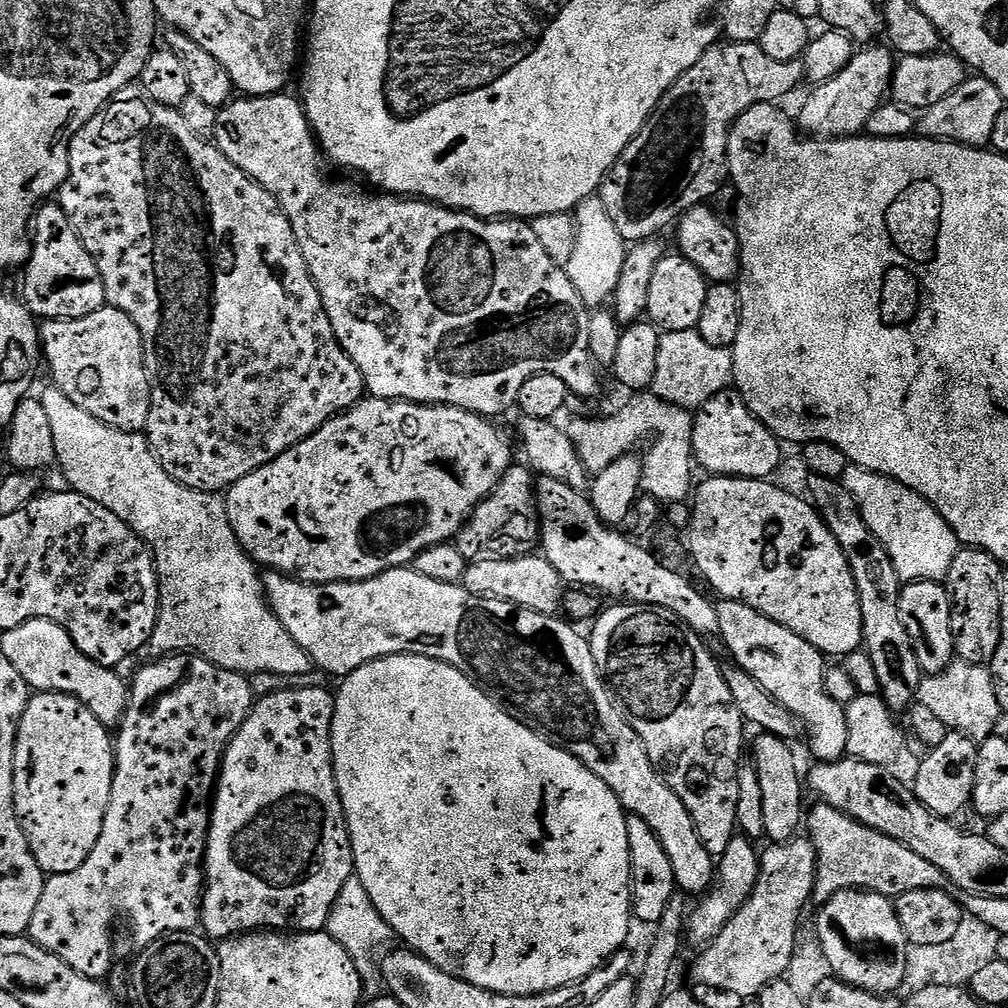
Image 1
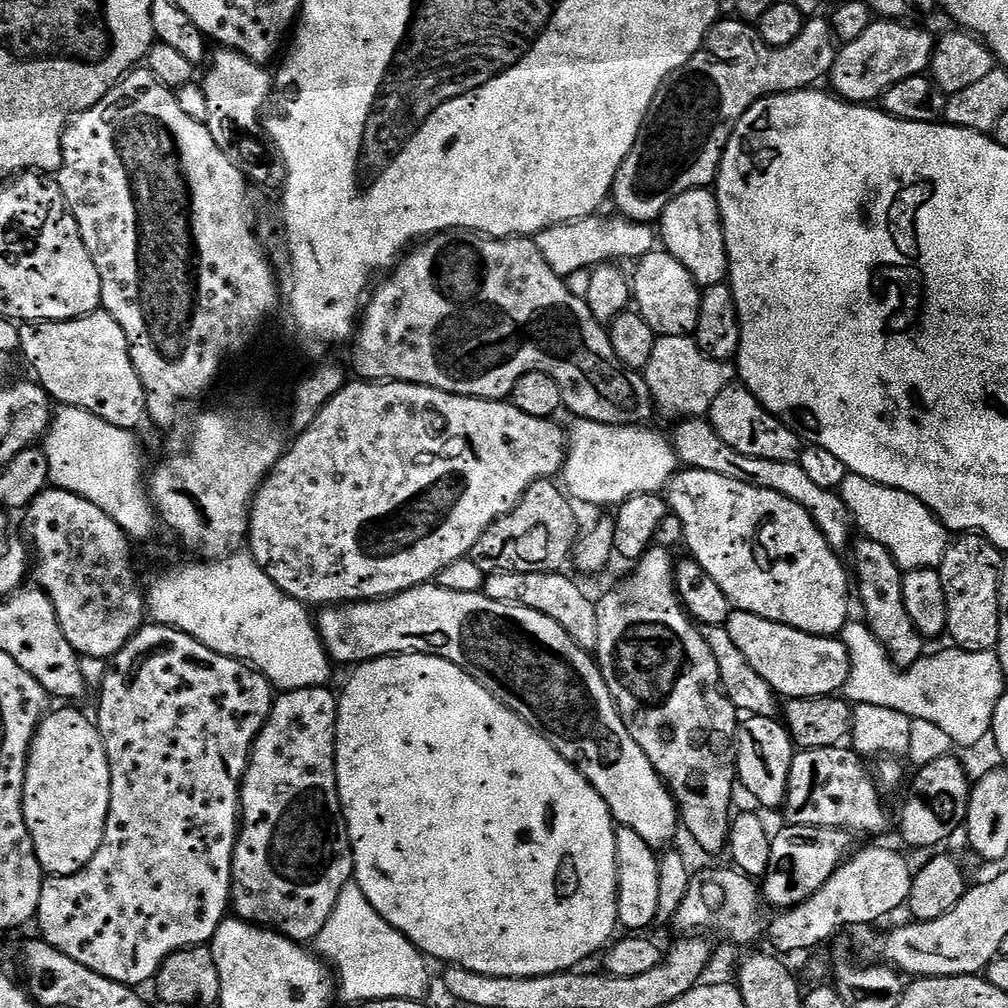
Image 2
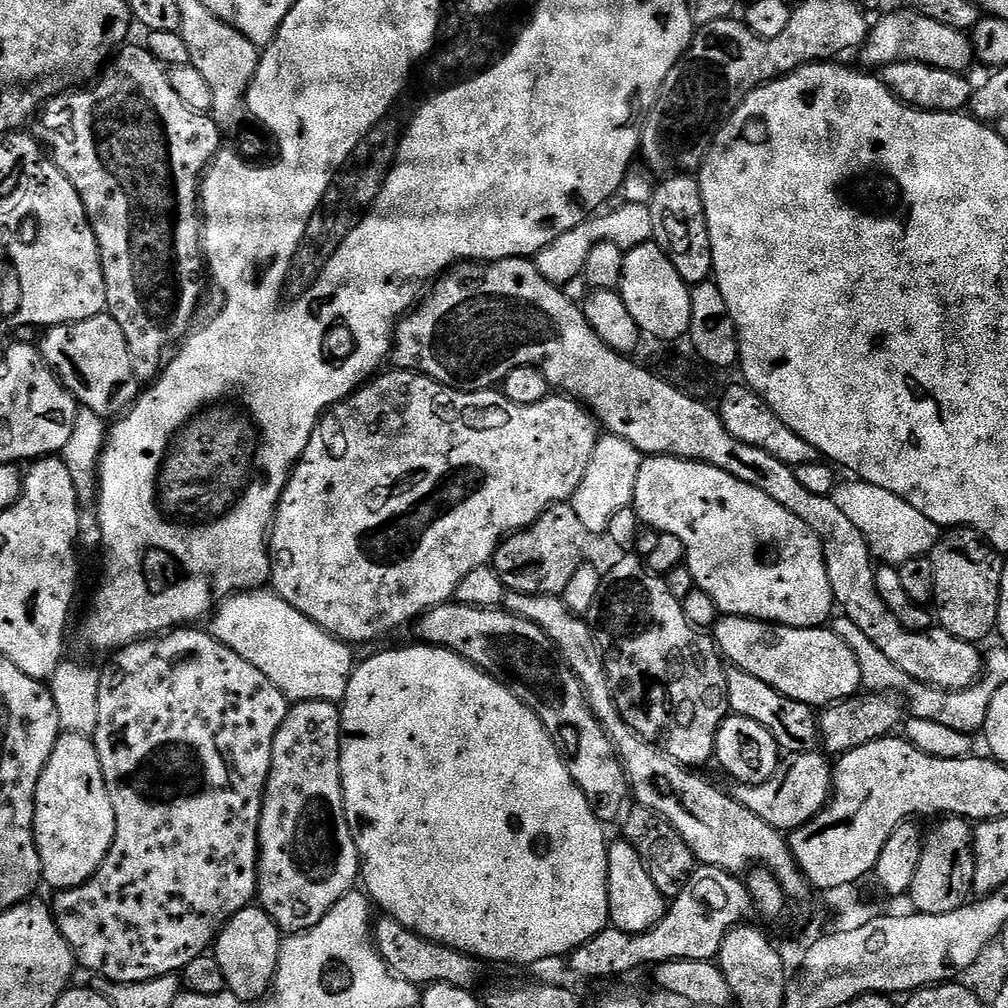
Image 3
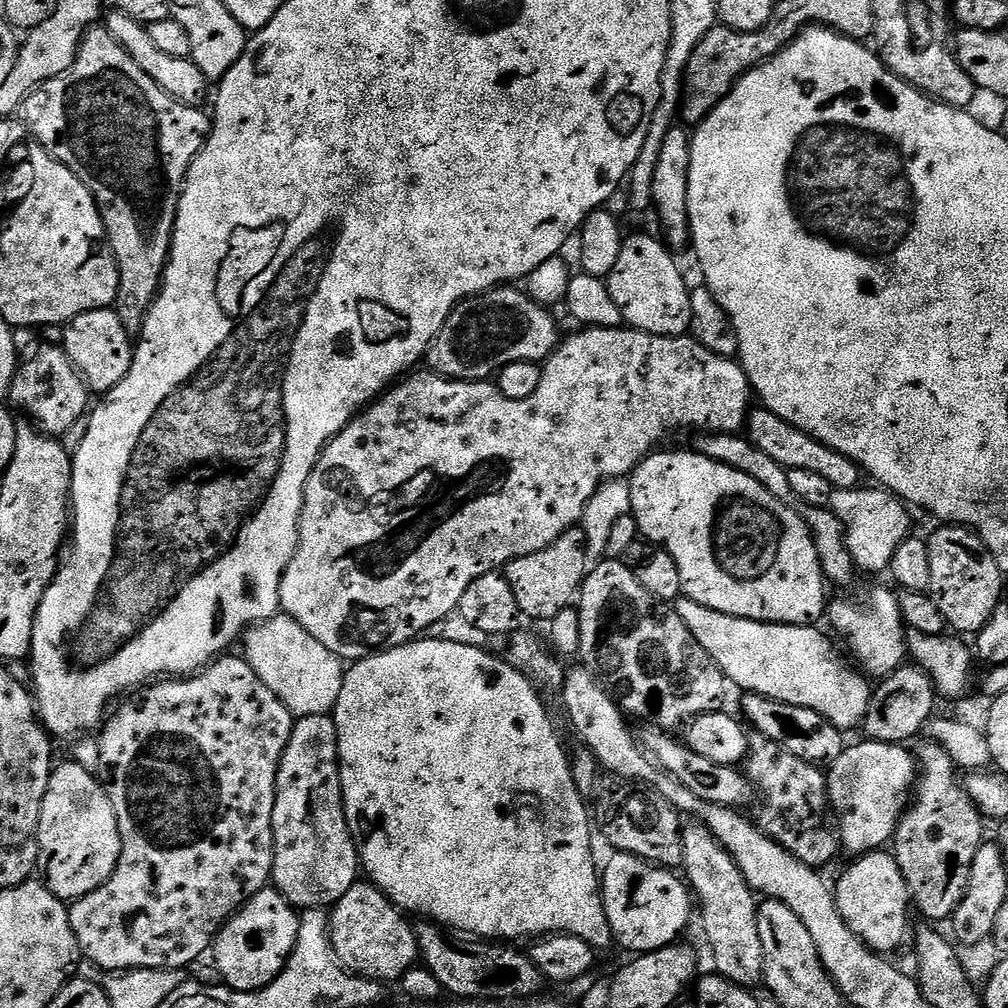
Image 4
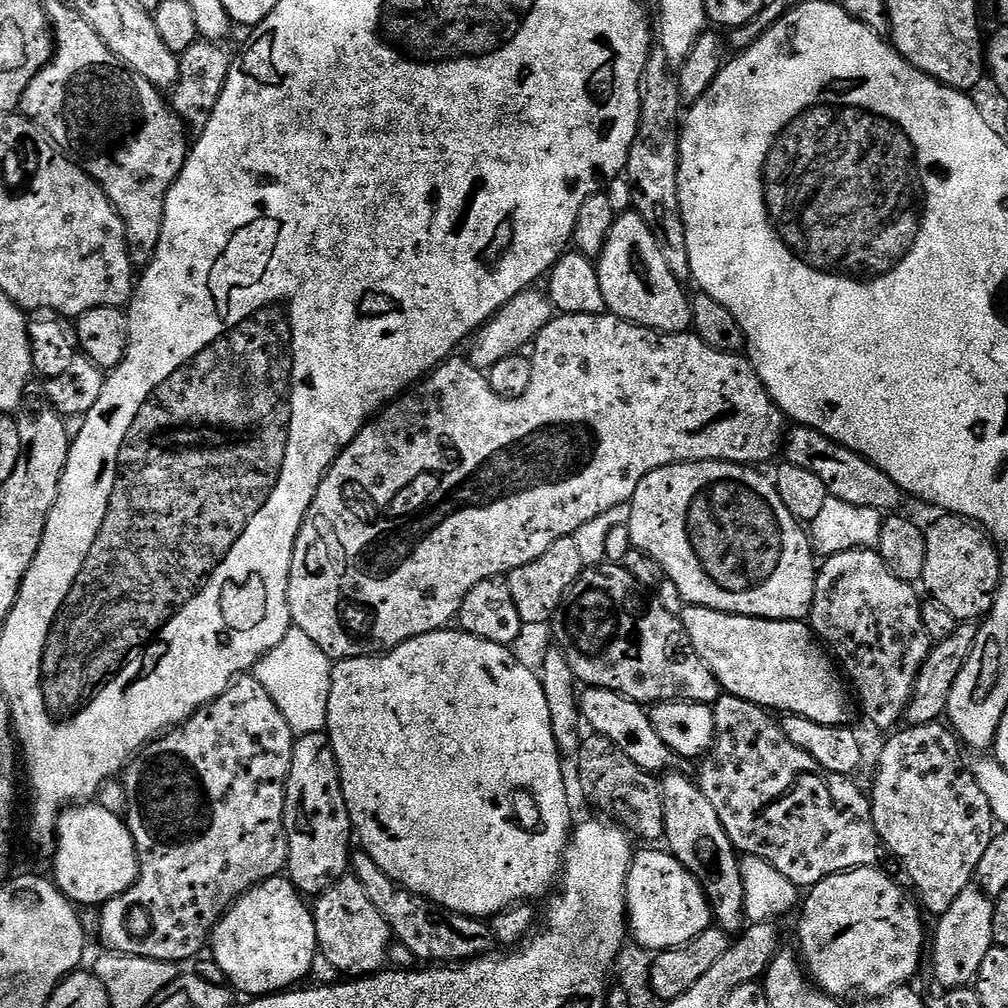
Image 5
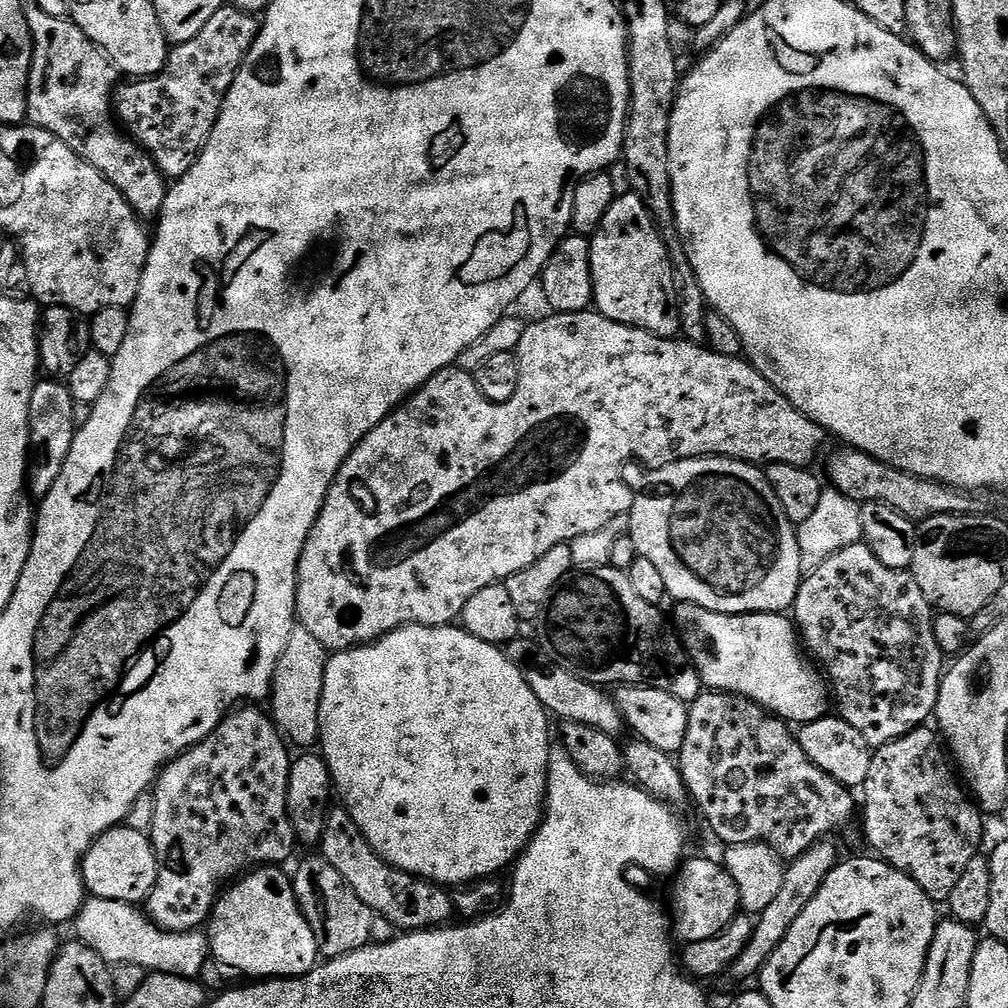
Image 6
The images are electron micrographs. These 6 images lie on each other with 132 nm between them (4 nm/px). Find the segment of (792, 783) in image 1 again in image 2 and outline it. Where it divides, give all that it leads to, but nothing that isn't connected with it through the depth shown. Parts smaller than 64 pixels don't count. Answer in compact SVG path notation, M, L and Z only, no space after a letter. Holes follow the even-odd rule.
M748 716L736 730L736 775L744 788L764 808L779 809L786 798L790 766L794 755L792 735L779 719Z

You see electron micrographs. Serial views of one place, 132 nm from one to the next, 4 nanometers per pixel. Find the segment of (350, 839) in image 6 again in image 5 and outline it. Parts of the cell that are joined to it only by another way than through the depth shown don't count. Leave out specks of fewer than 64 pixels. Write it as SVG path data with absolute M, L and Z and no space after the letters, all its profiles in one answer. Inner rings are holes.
M362 850L353 851L350 872L358 882L362 882L366 898L370 898L374 906L378 906L378 914L386 918L392 928L393 937L408 946L416 955L417 961L455 966L465 960L476 960L480 956L489 955L495 949L492 947L497 947L498 941L492 932L491 923L446 910L406 890L402 885L395 884L386 874L382 874L382 870L378 870L378 862L374 862L370 854Z

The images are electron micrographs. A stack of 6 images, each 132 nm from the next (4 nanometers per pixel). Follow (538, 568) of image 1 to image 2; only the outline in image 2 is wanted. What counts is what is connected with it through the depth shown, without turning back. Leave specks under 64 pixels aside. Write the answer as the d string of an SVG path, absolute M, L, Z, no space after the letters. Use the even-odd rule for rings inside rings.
M563 571L543 572L542 574L494 572L485 579L483 593L491 600L506 602L507 604L521 604L530 610L538 610L538 614L546 614L546 618L554 618L554 622L558 622L558 626L562 626L562 630L566 630L566 634L570 634L570 638L574 638L574 642L579 648L594 650L598 646L597 601L595 599L591 600L570 577L564 575Z

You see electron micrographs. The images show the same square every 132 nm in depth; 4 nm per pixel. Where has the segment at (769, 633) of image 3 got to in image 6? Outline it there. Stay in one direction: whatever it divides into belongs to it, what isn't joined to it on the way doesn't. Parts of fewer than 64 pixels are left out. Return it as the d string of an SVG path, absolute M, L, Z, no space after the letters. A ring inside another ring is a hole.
M680 604L674 620L684 631L682 644L691 663L709 689L744 696L792 726L829 715L829 685L811 663L804 661L798 629L787 615L747 612L744 616L731 616L693 604Z

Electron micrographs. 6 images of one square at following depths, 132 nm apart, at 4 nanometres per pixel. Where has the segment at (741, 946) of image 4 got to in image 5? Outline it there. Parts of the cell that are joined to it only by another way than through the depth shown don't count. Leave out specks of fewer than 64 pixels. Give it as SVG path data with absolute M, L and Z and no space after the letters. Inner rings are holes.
M668 774L663 777L662 787L664 790L664 840L666 841L667 851L671 852L674 858L678 858L678 862L682 862L682 866L690 874L694 874L694 878L704 887L704 893L708 896L708 902L712 906L712 914L715 923L723 928L729 934L736 934L745 927L746 917L744 913L744 898L742 874L740 873L741 857L738 855L735 846L730 842L730 838L726 834L726 830L722 830L722 822L718 822L718 814L714 811L714 806L710 806L710 801L706 799L706 794L702 794L699 783L695 779L692 780L688 776L672 776L676 774Z

